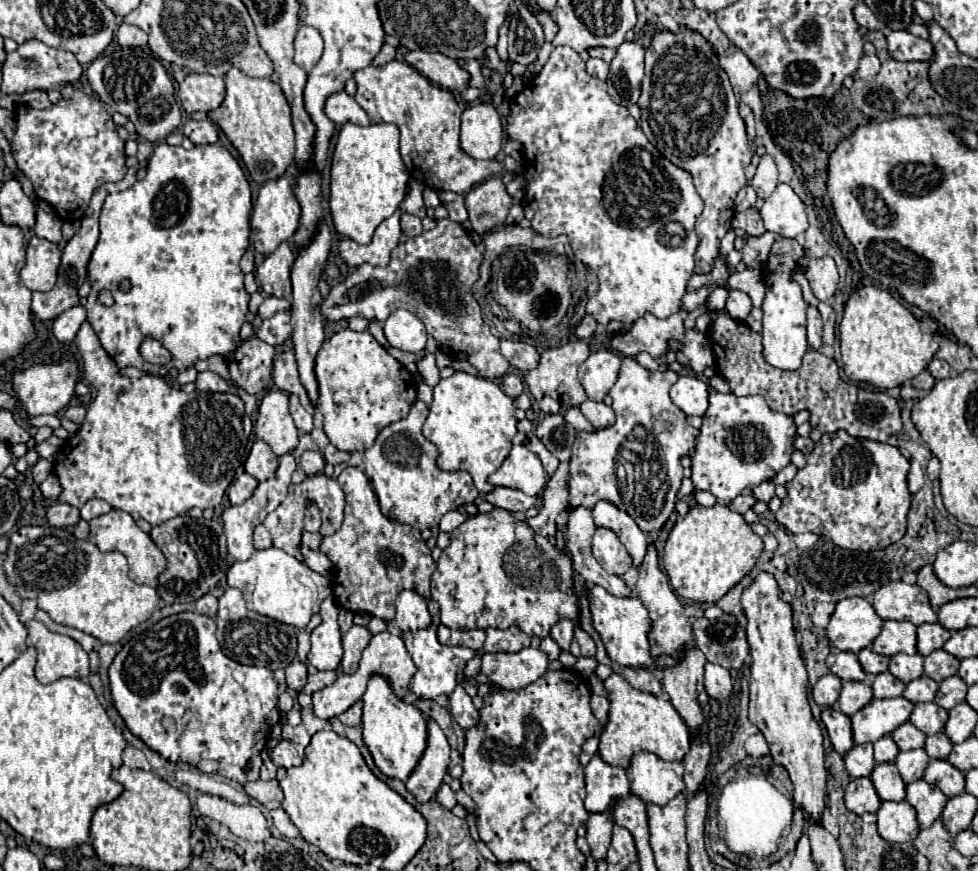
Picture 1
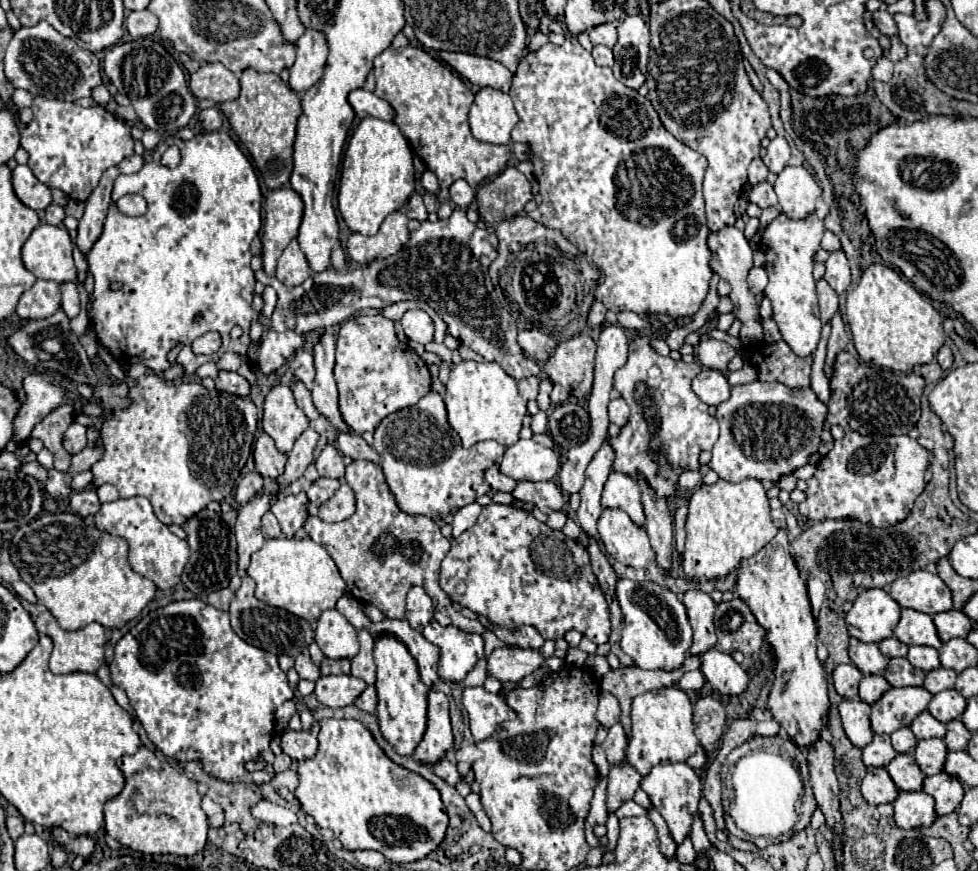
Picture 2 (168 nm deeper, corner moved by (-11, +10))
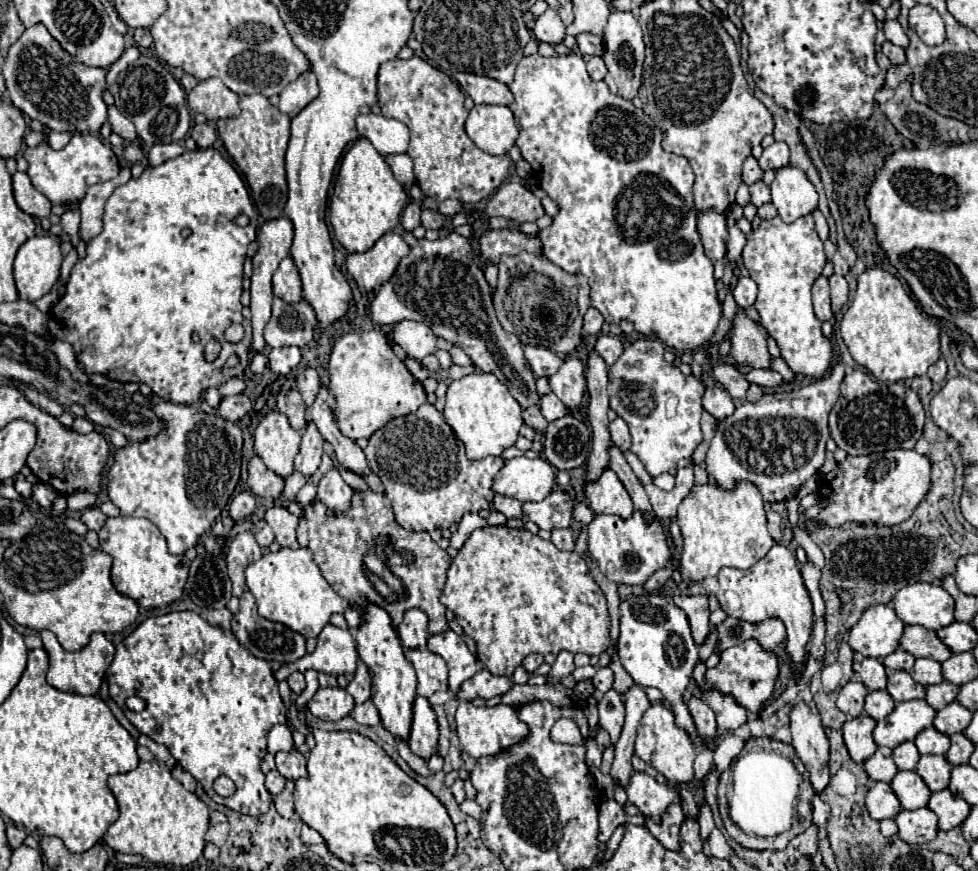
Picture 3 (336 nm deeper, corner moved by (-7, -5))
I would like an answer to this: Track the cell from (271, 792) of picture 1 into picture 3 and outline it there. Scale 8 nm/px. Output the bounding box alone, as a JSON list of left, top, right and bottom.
[273,788,295,818]

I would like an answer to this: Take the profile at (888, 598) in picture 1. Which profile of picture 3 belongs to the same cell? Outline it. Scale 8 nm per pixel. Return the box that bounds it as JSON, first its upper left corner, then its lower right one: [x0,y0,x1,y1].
[893,582,955,630]

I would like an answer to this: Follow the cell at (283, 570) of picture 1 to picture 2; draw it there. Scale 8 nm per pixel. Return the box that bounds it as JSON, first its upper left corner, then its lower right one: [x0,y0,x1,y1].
[247,539,345,621]

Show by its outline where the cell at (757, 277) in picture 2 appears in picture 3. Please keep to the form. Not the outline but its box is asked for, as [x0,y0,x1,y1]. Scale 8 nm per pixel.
[733,278,757,308]

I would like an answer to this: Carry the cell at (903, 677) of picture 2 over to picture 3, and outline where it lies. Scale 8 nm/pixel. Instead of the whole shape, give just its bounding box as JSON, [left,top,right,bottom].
[887,670,925,702]

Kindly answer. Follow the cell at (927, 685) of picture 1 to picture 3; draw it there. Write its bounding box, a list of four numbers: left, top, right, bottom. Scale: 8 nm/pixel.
[927,682,959,710]

